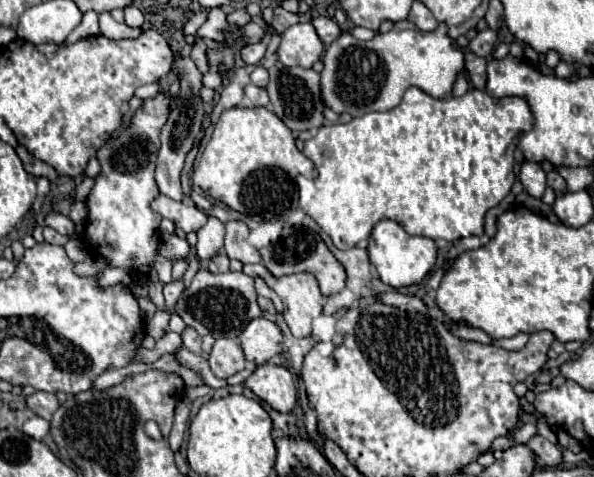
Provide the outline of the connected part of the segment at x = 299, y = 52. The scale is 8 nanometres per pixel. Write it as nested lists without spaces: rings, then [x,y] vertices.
[[[312,23],[292,25],[280,41],[278,57],[286,67],[312,67],[324,53],[324,43]]]

